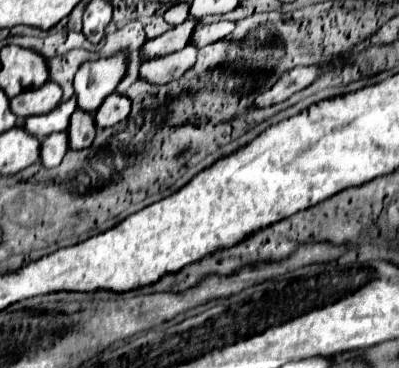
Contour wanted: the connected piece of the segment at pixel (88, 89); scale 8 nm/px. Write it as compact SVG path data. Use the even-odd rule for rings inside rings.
M119 51L111 57L81 63L75 75L75 95L79 109L95 113L103 99L115 93L117 85L127 73L127 65L129 65L127 51Z

